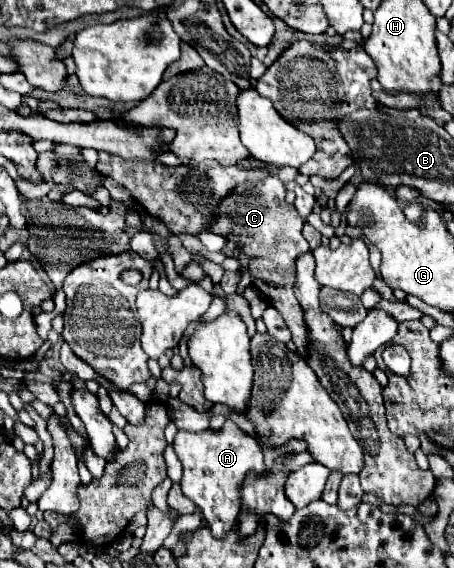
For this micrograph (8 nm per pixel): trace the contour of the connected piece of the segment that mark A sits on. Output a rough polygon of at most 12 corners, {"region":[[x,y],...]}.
{"region":[[228,420],[178,430],[182,492],[226,536],[260,444]]}

